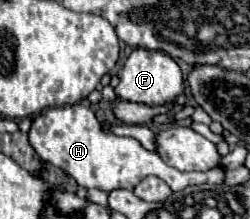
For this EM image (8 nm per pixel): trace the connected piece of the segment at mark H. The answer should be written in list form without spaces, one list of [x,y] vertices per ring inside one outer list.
[[[70,105],[70,107],[56,107],[42,111],[38,117],[32,119],[30,127],[30,145],[38,153],[44,163],[64,169],[80,187],[98,187],[102,191],[112,191],[116,187],[134,189],[146,175],[156,175],[168,183],[172,191],[182,191],[188,185],[202,185],[202,183],[222,183],[224,169],[210,169],[210,171],[192,171],[182,173],[162,161],[158,153],[144,149],[132,137],[116,137],[112,133],[104,133],[100,129],[94,111],[86,105]]]

